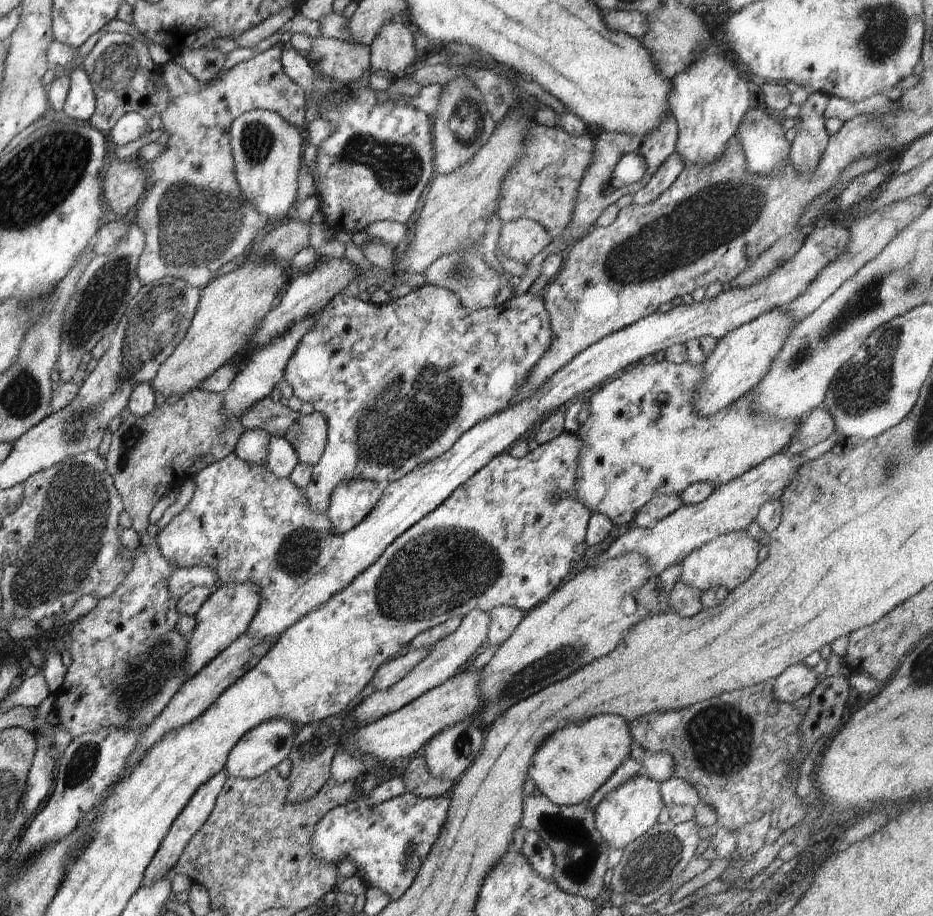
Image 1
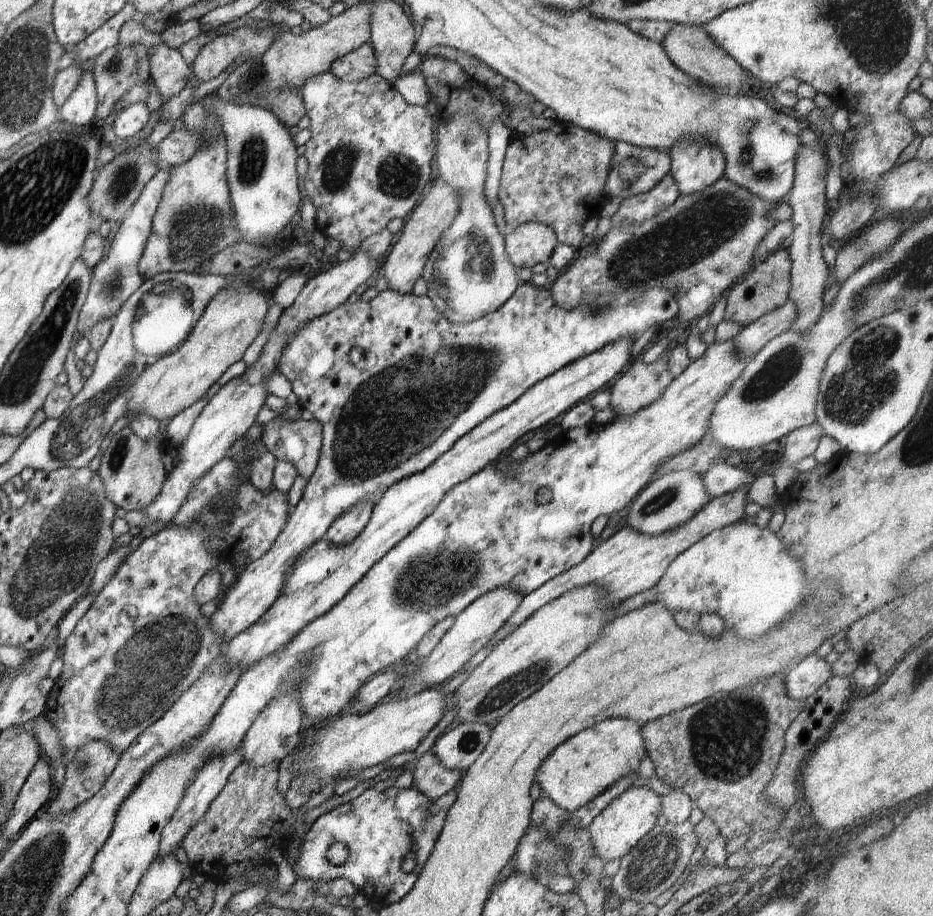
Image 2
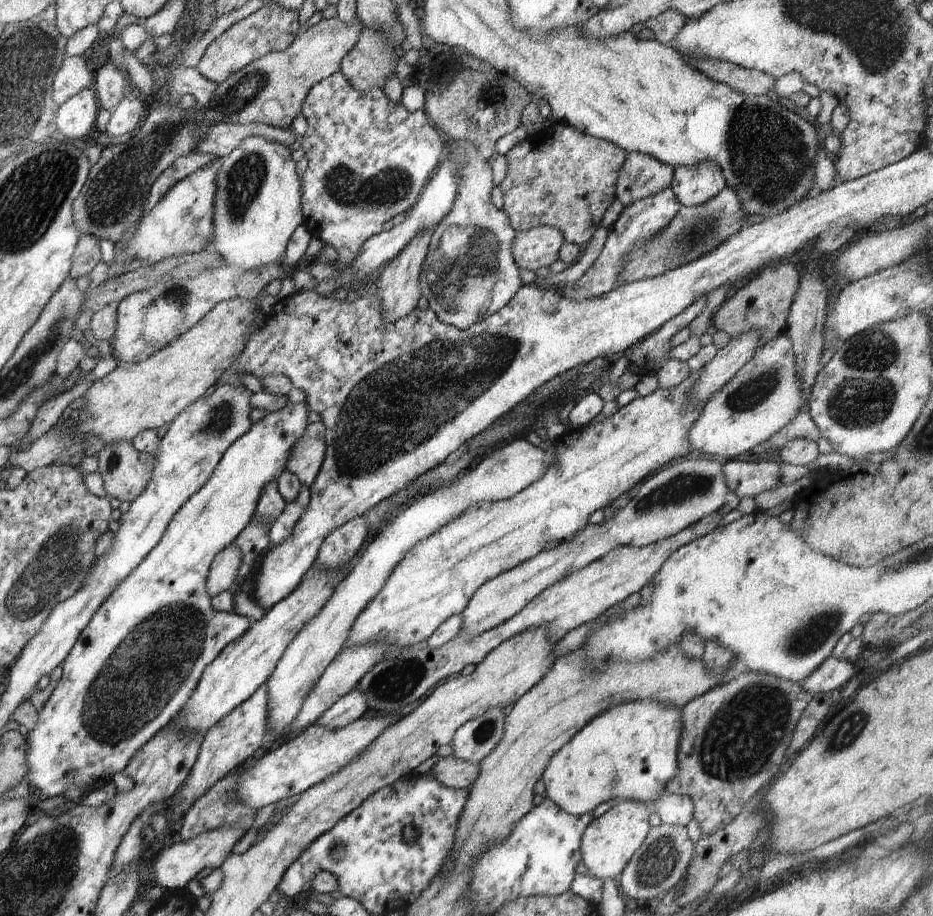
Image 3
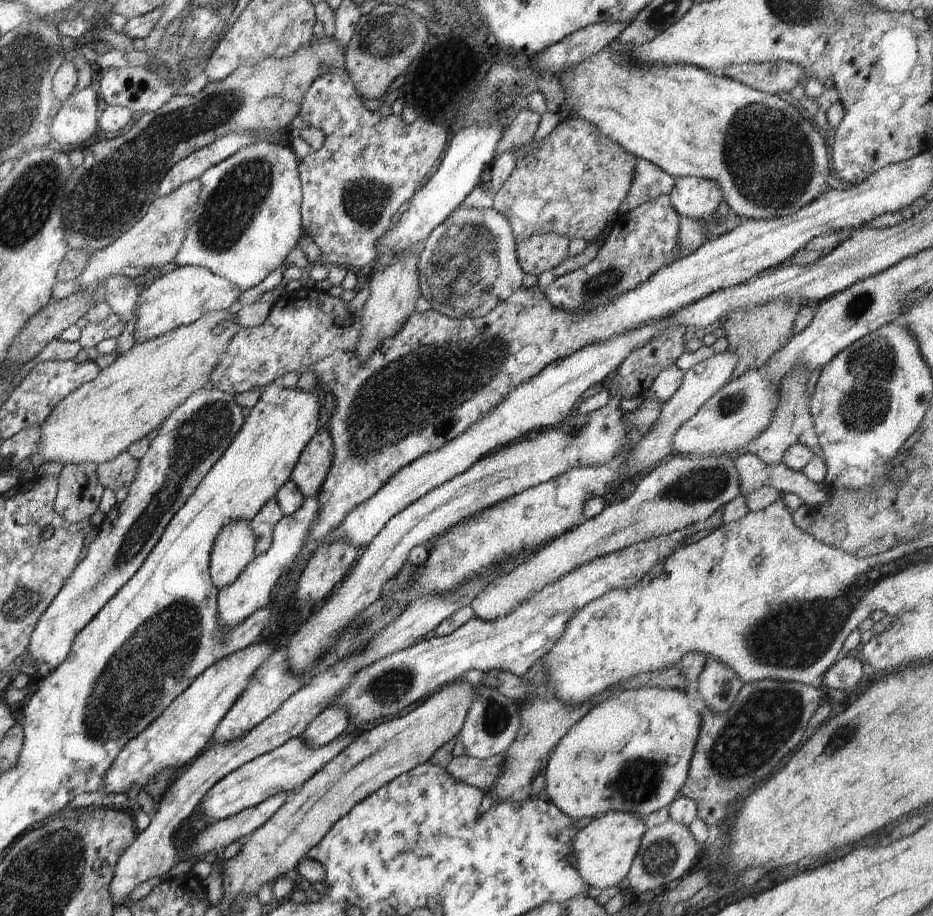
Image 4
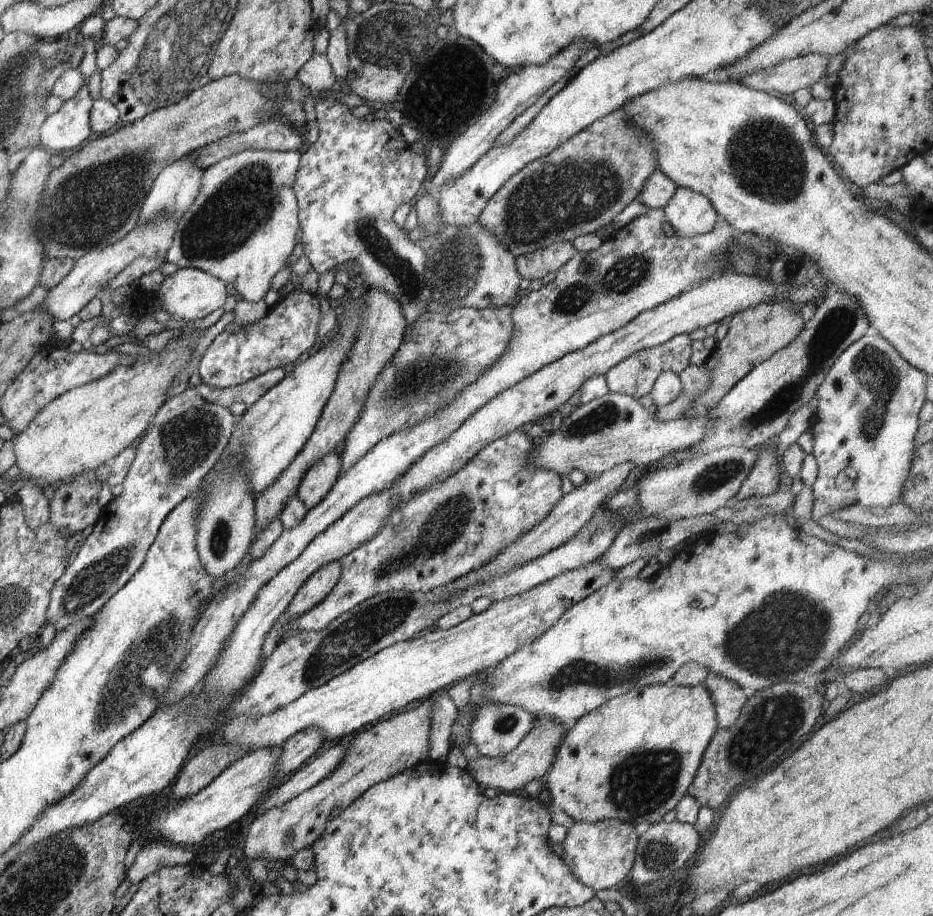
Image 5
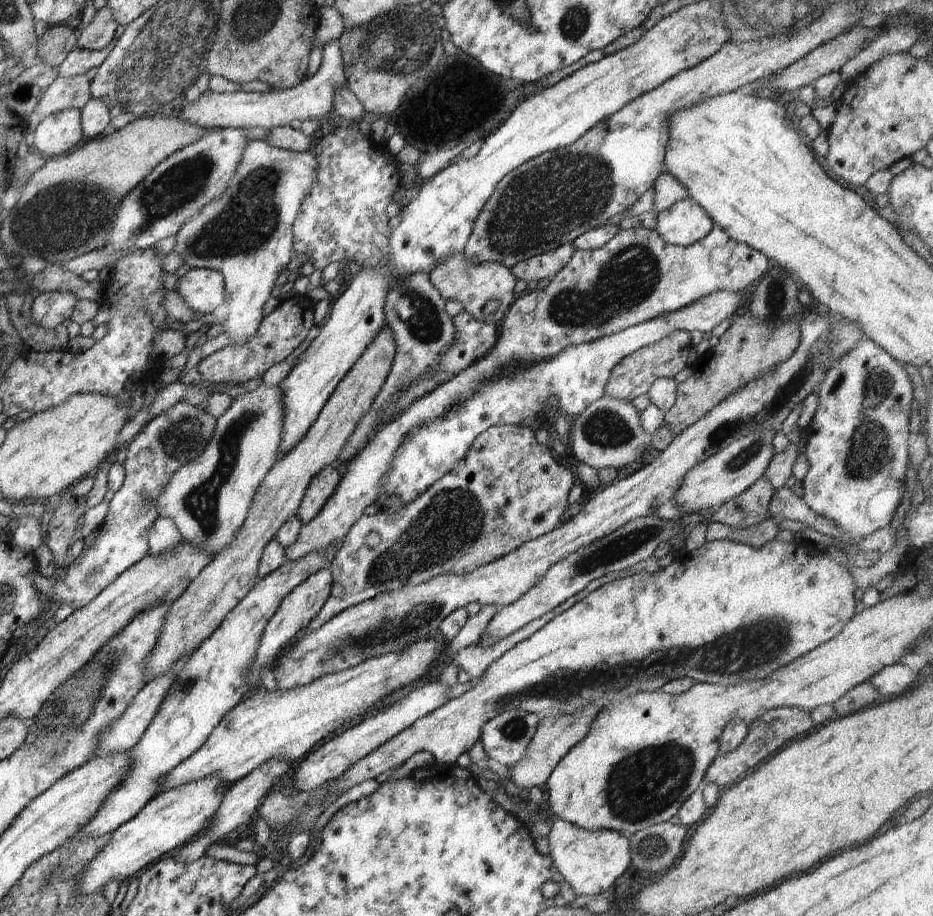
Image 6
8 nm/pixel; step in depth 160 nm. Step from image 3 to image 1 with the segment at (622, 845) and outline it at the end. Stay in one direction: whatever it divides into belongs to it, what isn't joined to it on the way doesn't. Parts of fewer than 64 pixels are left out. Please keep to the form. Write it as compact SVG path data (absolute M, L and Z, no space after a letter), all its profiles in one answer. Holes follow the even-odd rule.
M646 775L634 776L632 780L610 791L598 803L594 809L595 825L601 837L609 844L610 849L623 849L658 823L658 816L664 806L660 785L661 783Z

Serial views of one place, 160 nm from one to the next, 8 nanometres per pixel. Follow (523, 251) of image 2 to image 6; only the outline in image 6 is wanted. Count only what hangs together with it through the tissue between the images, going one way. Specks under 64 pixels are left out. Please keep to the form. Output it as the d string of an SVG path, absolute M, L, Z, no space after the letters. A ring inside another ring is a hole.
M573 243L563 244L553 251L533 256L515 264L511 268L512 274L517 280L524 280L527 283L538 282L544 278L552 279L570 262L575 249Z

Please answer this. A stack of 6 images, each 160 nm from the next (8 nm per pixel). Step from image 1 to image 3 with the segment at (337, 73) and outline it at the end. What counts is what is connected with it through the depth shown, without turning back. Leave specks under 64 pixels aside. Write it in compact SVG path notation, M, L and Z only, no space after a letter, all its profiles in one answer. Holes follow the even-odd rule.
M364 27L361 30L358 42L350 52L342 59L341 70L346 80L359 91L366 92L369 88L383 88L386 77L394 73L395 67L400 57L404 54L406 48L400 48L398 45L392 45L389 36L385 33L376 32L373 29Z

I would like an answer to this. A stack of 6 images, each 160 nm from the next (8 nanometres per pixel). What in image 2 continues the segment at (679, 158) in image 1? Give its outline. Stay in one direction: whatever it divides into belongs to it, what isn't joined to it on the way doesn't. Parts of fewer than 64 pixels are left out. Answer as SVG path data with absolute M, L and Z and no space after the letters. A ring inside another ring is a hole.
M668 173L648 192L622 199L618 211L611 217L611 226L615 227L626 221L644 222L673 205L678 195L678 185L673 176Z

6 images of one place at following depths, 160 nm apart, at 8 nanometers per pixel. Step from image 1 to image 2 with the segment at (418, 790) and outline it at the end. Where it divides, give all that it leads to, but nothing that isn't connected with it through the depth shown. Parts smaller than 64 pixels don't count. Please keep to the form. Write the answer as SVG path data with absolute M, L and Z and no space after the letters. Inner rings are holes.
M432 751L424 753L412 766L413 783L422 794L436 800L457 789L462 772L447 769Z

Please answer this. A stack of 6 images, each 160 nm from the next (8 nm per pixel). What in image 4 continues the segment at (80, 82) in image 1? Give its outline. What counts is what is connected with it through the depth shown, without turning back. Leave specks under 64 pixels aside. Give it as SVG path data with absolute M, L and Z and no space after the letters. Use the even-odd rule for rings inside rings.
M86 87L71 94L62 102L59 113L50 125L52 145L55 147L66 144L82 145L96 132L100 113L96 107L98 92L92 87Z

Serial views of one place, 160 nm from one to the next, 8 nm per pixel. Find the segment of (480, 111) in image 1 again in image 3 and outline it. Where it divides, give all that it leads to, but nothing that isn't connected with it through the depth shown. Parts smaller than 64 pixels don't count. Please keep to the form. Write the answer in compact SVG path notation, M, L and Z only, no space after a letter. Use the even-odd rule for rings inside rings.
M466 139L455 141L447 153L447 157L455 161L455 168L461 179L453 207L431 234L428 252L420 271L419 285L422 296L428 300L429 308L434 314L444 324L463 331L504 308L523 283L520 279L521 268L515 263L512 254L512 243L517 232L510 224L506 212L498 209L491 201L491 192L495 184L490 165L479 156L477 146Z

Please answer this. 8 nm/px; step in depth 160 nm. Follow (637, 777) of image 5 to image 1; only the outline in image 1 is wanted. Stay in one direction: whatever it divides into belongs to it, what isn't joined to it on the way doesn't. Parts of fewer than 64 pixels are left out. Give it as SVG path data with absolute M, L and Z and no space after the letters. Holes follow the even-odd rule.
M598 715L593 716L592 718L583 720L582 722L578 721L577 723L570 722L563 727L557 728L556 731L552 732L551 735L548 735L543 743L540 743L540 746L537 748L533 759L531 760L531 765L528 767L527 773L529 778L534 780L534 784L537 788L537 793L542 793L544 796L548 797L548 800L551 800L555 805L558 806L572 806L580 804L582 801L588 801L589 798L612 776L612 773L616 770L616 767L619 767L622 764L622 761L626 758L629 758L630 744L632 744L631 729L626 719L623 719L622 716L618 715Z

